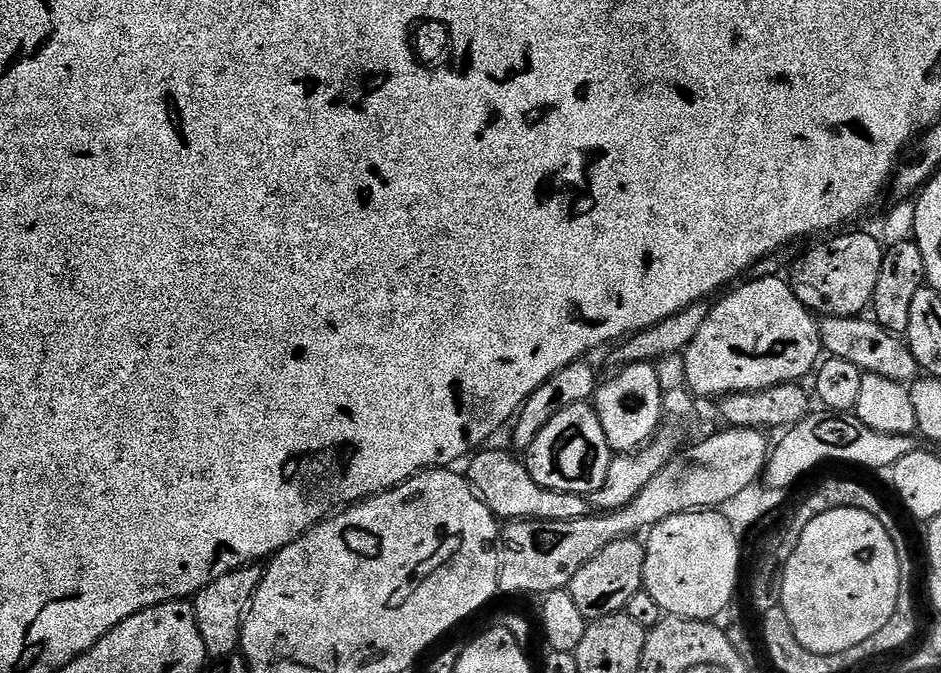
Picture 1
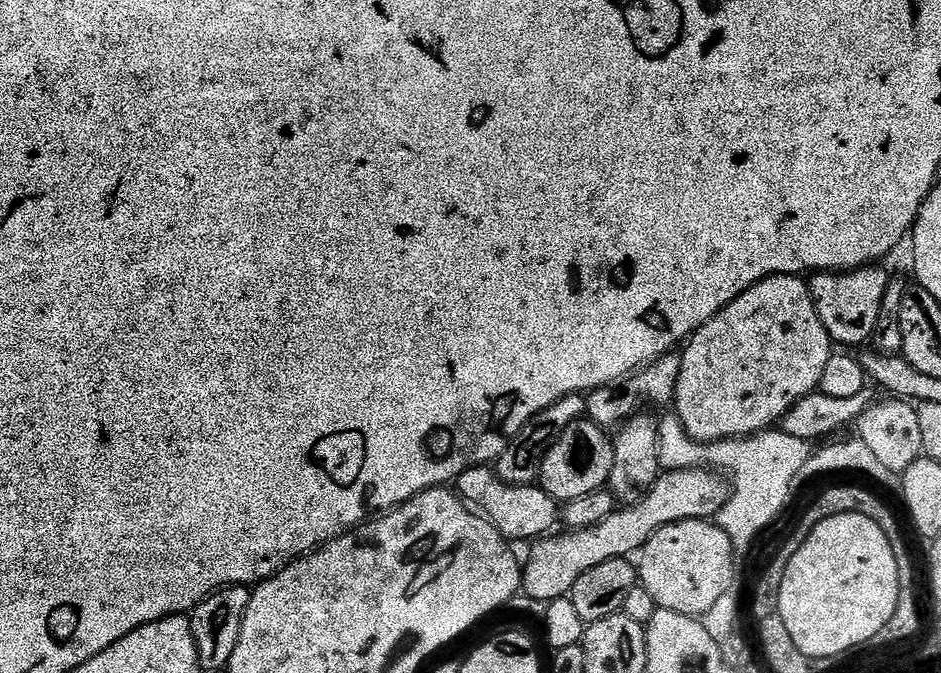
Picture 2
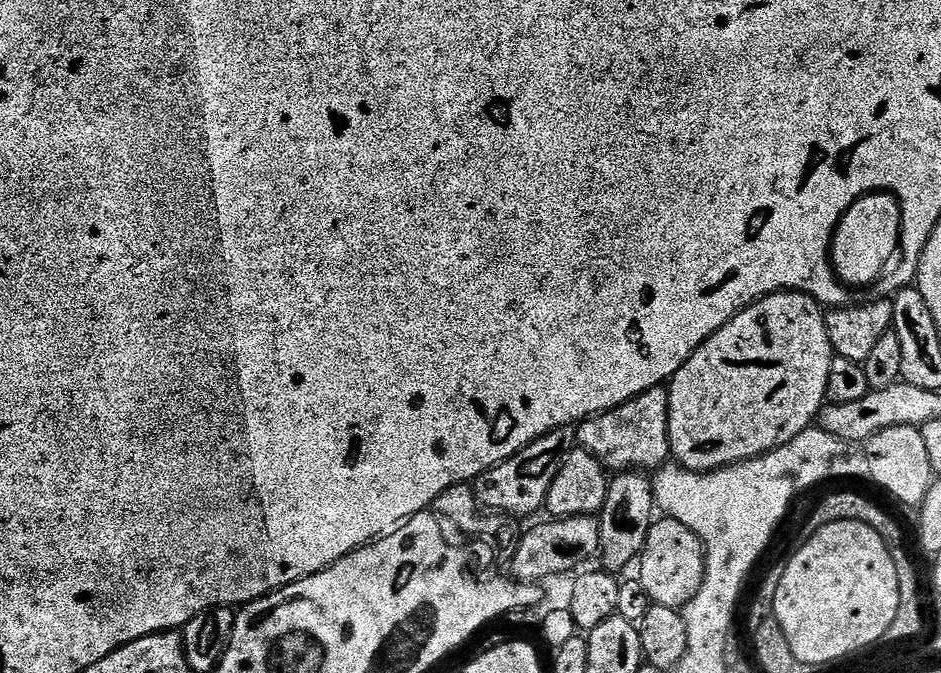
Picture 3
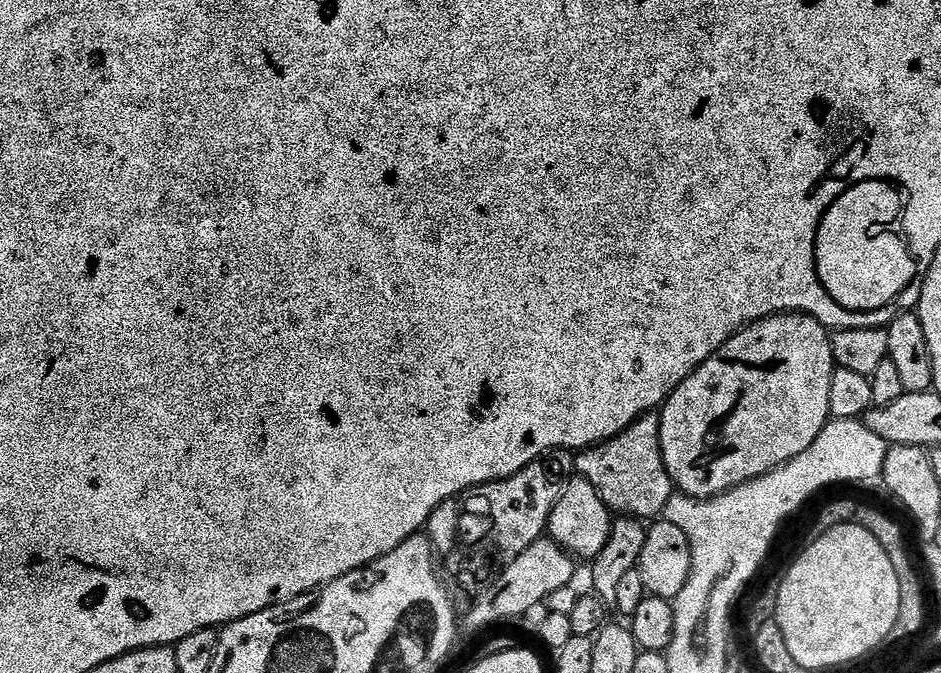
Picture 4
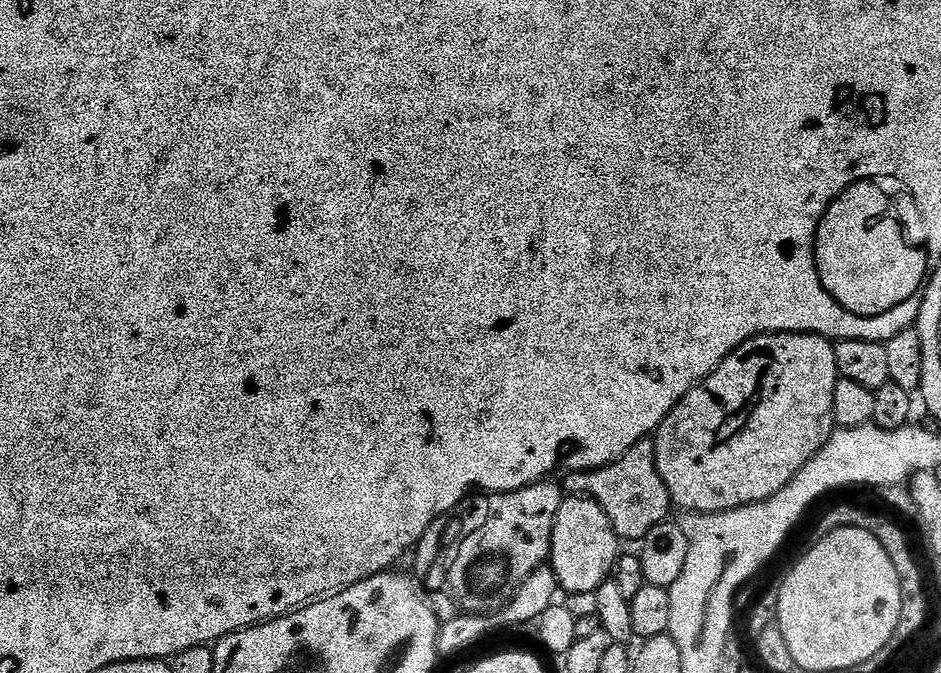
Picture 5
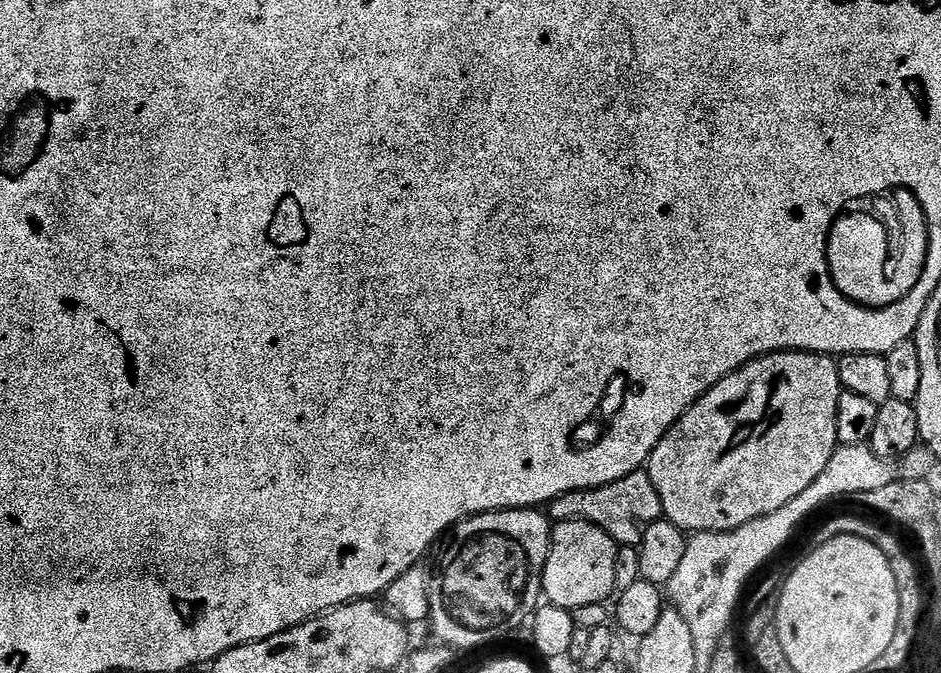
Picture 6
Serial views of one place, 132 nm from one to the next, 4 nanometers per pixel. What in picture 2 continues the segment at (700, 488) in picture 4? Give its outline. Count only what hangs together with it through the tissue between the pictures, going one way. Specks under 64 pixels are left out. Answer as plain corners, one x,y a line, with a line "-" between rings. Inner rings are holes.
803,275
771,276
770,278
766,278
762,282
758,282
754,286
750,286
750,290
746,290
738,298
734,298
734,302
730,302
726,305
718,315
714,318
710,318
710,322
703,324
696,333
688,337
682,348
682,366
680,367
680,373
678,374
678,386
676,387
676,399
674,401
674,415
676,415
676,417
678,417
682,422
682,426
686,430
686,434
689,438
692,440
699,440
701,444
712,444
715,440
733,440
735,436
752,436
756,432
767,432
773,426
779,425
781,421
783,421
784,415
786,415
786,413
803,398
803,396
808,396
811,392
815,392
819,389
820,383
822,382
822,370
826,370
826,362
830,362
830,358
834,355
834,345
830,337
828,337
826,326
822,326
822,318
818,318
818,310
814,306
808,285
809,281
805,279

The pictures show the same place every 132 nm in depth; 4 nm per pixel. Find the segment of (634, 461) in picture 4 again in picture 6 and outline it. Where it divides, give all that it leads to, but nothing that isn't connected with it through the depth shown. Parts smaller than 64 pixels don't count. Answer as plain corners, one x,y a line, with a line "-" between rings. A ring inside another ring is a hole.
641,470
601,488
590,488
586,492
568,492
565,496
559,496
550,505
550,516
556,522
589,520
606,534
610,534
610,538
615,540
617,545
638,546
648,527
661,519
662,502
647,471

